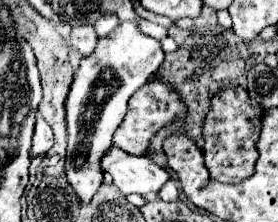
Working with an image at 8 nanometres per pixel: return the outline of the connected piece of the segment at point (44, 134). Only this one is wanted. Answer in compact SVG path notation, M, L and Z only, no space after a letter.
M40 117L36 121L36 131L34 131L34 141L32 141L32 155L42 155L54 145L54 133L50 125Z

